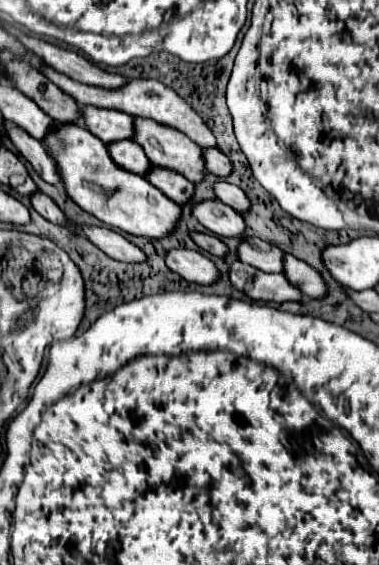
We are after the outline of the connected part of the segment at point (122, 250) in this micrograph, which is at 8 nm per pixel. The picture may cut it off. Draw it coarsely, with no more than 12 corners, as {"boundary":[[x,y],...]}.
{"boundary":[[83,227],[115,261],[145,263],[147,255],[111,229]]}

